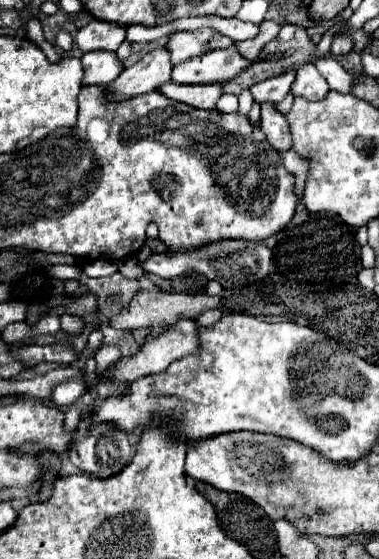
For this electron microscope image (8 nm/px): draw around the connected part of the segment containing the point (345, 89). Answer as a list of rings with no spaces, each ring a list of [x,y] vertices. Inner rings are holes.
[[[320,58],[316,62],[318,72],[326,78],[330,90],[340,92],[340,94],[350,94],[352,86],[354,86],[354,76],[350,76],[336,60],[330,58]]]

